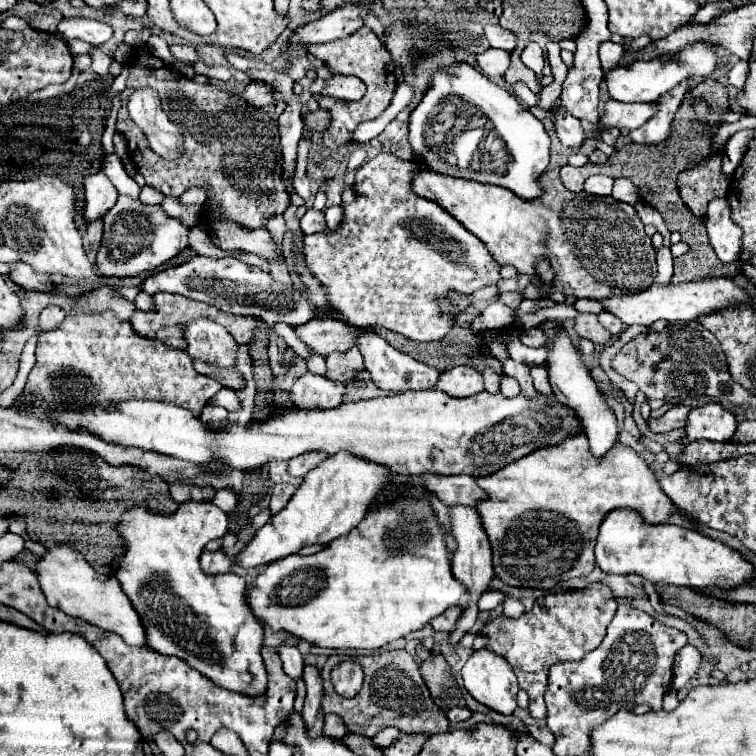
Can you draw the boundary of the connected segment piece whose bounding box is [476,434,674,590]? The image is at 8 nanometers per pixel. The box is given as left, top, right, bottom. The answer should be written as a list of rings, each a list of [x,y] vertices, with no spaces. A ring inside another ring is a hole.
[[[576,434],[554,446],[544,446],[542,450],[536,450],[516,462],[510,462],[498,472],[478,476],[476,482],[488,496],[486,500],[476,504],[476,512],[480,512],[482,526],[490,538],[494,554],[494,574],[504,584],[522,588],[552,590],[564,580],[588,576],[596,566],[596,562],[590,558],[594,554],[598,528],[608,512],[616,508],[630,508],[642,514],[642,518],[650,524],[662,524],[668,520],[674,508],[672,500],[660,490],[660,482],[654,472],[644,464],[644,460],[640,460],[640,456],[632,448],[616,444],[614,450],[600,460],[590,454],[588,440],[584,438],[584,434]],[[546,528],[562,530],[562,534],[556,532],[554,536],[546,536]]]

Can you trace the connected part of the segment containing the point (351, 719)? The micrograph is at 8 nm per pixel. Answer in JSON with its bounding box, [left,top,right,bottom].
[320,650,450,738]

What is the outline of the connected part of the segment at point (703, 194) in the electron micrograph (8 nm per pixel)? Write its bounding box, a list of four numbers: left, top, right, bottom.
[678,150,730,216]

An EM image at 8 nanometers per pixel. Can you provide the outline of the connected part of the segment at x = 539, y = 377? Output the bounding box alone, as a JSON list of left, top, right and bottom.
[530,366,552,396]

